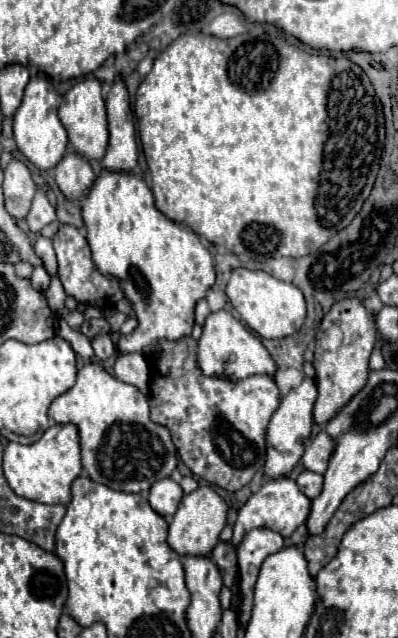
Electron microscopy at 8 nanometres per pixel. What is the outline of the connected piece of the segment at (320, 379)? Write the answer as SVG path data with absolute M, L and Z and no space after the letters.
M351 297L337 301L325 315L317 339L315 339L315 381L317 381L317 401L313 407L313 421L325 425L331 421L349 401L357 395L369 377L369 357L377 341L377 327L373 315L361 305L359 299Z

